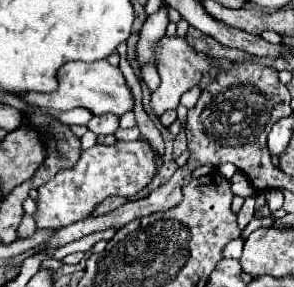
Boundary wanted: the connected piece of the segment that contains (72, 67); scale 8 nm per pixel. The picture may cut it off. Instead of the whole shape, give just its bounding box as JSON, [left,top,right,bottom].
[21,60,135,116]

